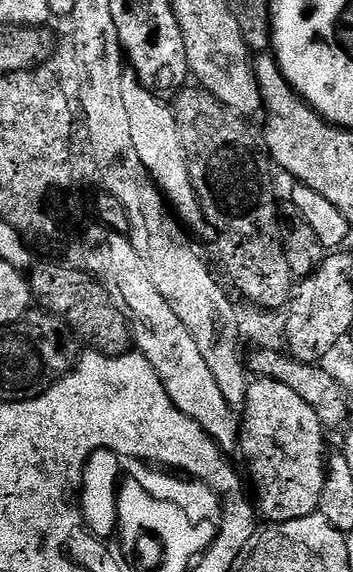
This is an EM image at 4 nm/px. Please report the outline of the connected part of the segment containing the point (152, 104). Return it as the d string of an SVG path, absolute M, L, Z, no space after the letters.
M125 72L122 79L122 99L130 122L130 135L134 138L134 151L142 159L149 178L155 181L171 212L181 217L188 225L201 224L202 214L198 195L190 183L190 167L186 159L186 147L182 147L182 135L178 132L176 115L171 104L157 94L145 89L135 73Z

